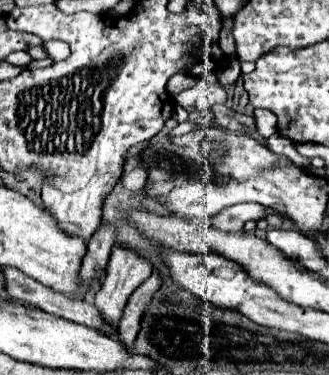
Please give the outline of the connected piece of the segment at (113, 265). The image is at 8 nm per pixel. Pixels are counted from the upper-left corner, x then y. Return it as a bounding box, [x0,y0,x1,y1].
[95,246,153,326]

